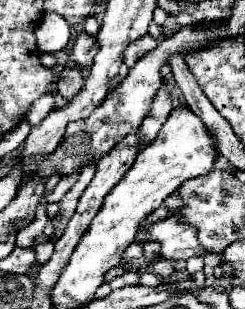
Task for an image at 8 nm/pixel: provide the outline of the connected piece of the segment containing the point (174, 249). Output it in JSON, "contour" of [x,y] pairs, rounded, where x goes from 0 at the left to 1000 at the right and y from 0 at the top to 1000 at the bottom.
{"contour":[[[722,696],[616,728],[600,748],[624,780],[657,786],[657,832],[673,838],[763,845],[788,825],[837,825],[837,806],[820,806],[820,786],[804,780],[804,741],[788,741],[788,728],[755,728]]]}

